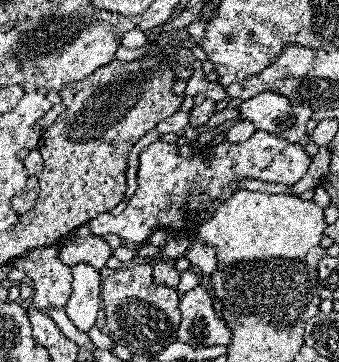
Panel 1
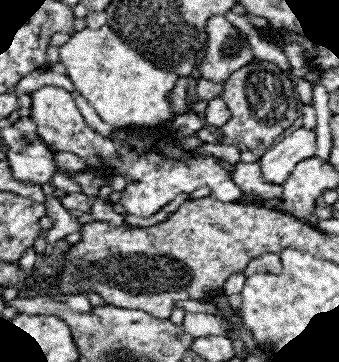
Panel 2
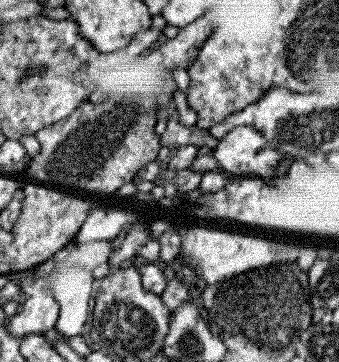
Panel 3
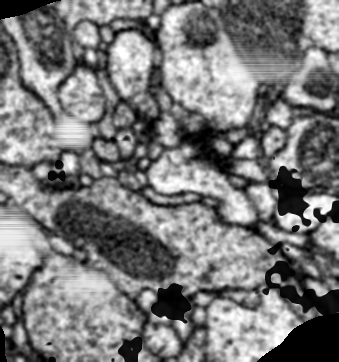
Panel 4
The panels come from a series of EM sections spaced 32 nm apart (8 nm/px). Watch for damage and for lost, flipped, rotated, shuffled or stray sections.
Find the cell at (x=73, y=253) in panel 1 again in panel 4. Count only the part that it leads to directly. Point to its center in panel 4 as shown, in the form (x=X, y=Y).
(x=265, y=204)

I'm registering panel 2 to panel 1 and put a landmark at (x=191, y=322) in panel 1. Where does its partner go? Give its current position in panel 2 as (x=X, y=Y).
(x=232, y=59)

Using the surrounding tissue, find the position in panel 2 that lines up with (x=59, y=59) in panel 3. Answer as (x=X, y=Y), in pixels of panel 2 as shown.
(x=104, y=353)

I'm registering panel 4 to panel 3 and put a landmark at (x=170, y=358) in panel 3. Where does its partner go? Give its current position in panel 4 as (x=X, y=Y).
(x=336, y=99)

